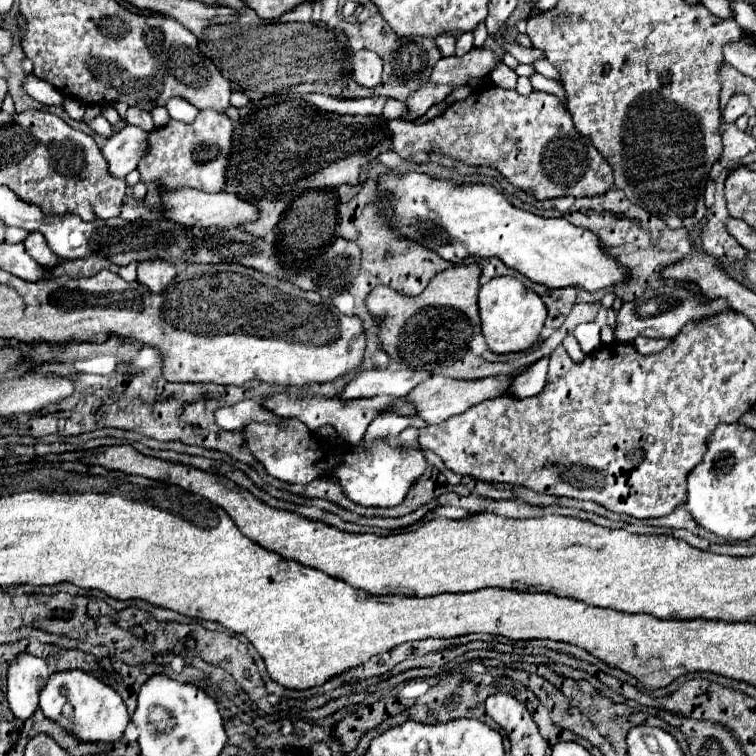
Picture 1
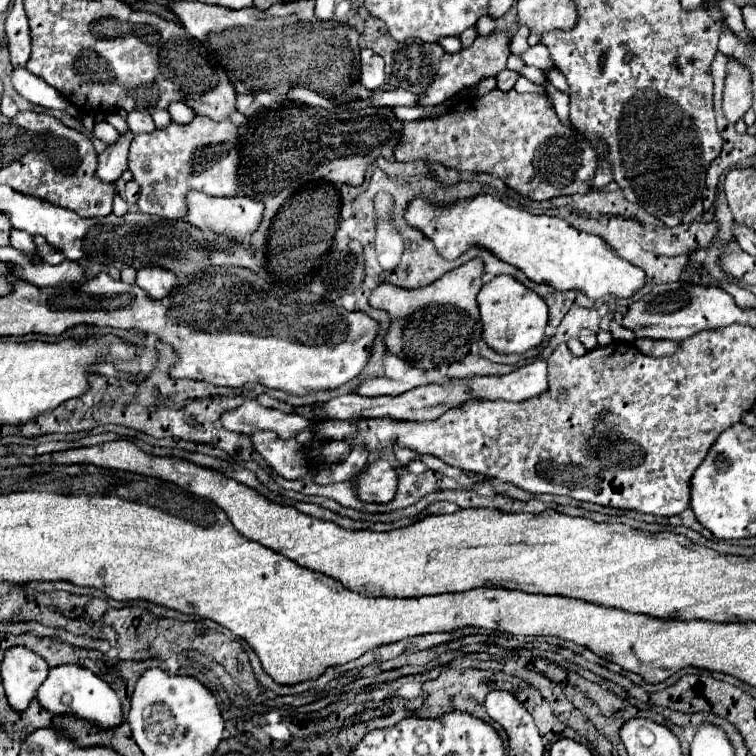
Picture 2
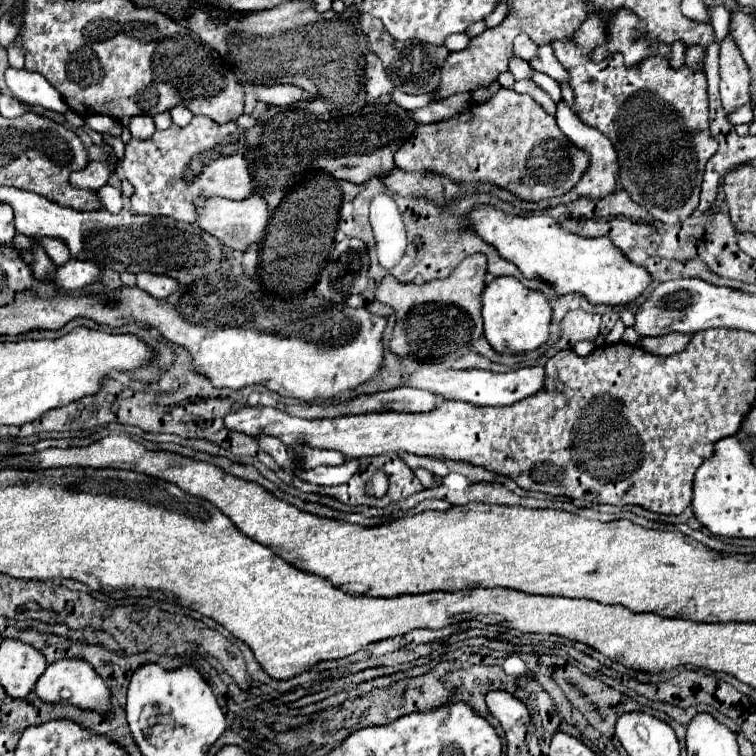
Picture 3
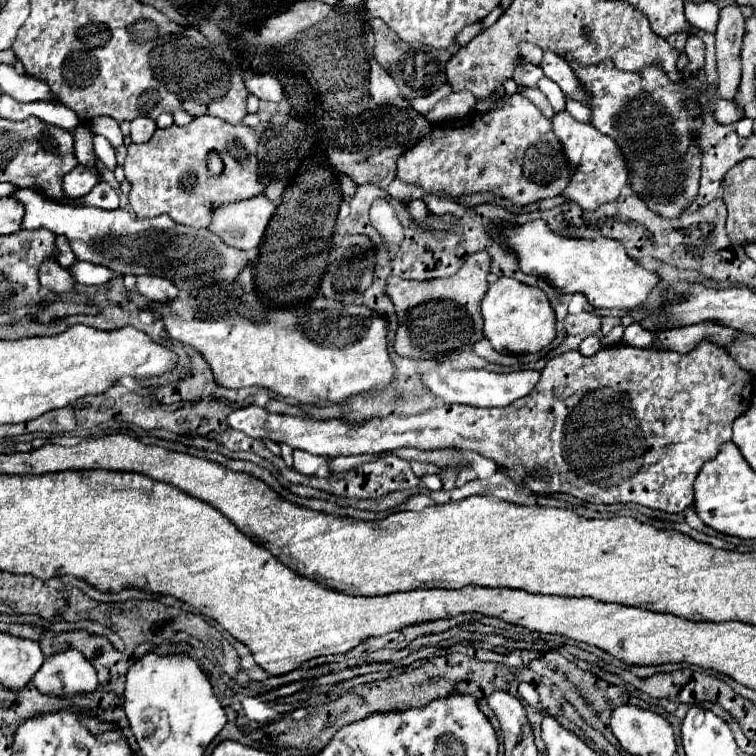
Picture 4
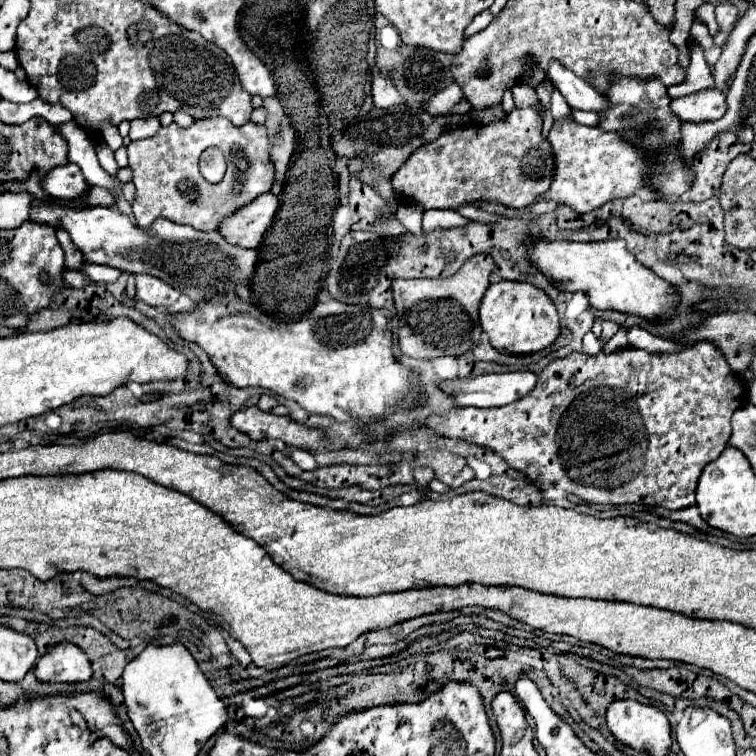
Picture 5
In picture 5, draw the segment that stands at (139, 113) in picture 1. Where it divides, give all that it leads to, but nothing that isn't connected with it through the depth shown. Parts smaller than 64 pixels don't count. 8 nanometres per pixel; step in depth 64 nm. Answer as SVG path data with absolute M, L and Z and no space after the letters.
M144 118L144 120L132 120L130 122L130 138L132 140L142 140L142 138L150 138L156 134L156 130L160 128L158 118Z

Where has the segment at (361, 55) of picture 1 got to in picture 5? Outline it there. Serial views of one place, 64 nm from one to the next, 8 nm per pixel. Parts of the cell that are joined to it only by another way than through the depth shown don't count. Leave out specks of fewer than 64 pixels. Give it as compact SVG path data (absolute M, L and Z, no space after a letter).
M374 72L372 76L372 98L374 98L374 106L378 108L390 108L402 102L402 96L394 88L392 80L382 72Z

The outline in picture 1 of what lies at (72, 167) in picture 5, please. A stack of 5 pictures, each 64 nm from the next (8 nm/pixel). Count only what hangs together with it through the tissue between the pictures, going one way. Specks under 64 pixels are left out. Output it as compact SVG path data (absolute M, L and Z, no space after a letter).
M130 124L120 132L112 134L102 148L110 172L124 178L128 172L136 170L140 158L148 152L148 136L150 132Z

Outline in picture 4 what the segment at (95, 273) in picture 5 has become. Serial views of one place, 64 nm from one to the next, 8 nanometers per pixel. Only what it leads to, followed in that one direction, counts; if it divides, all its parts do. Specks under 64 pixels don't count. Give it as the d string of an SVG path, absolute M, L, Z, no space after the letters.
M76 260L68 268L68 272L76 284L84 284L84 286L100 286L112 278L112 270L108 270L100 264L88 264L88 262L80 262L80 260Z

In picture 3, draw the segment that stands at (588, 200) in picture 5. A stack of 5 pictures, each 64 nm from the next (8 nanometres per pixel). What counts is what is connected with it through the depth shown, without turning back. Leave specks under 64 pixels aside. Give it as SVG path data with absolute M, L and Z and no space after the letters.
M564 100L558 102L556 106L556 120L558 120L558 128L568 136L568 140L572 140L578 148L584 148L588 154L590 154L590 168L588 168L588 174L582 176L580 184L576 184L574 192L578 192L580 196L584 198L600 198L600 196L608 196L612 192L618 190L618 164L616 164L616 152L612 148L612 142L596 132L594 128L588 128L586 124L582 124L580 120L576 120L574 112L568 108L568 104Z

